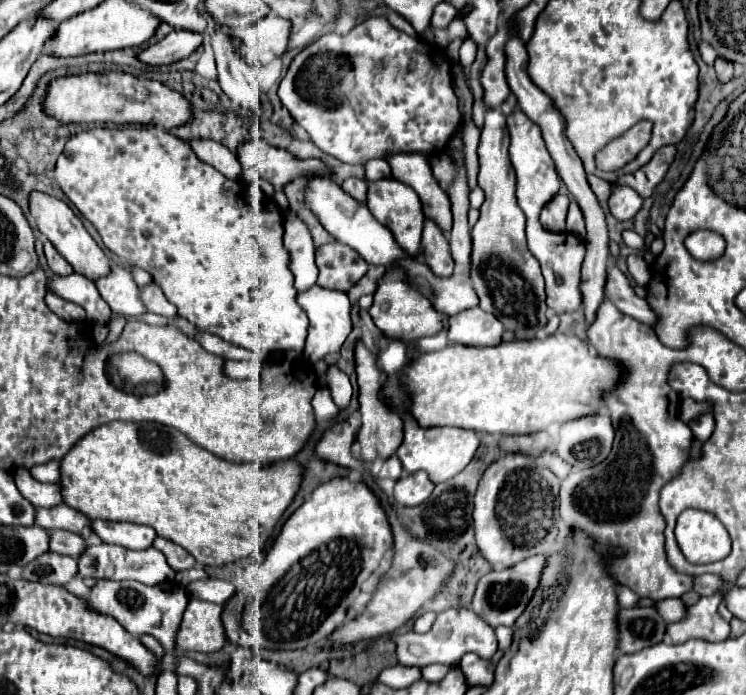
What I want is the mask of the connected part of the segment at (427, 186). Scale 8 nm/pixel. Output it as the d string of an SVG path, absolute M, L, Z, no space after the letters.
M394 156L388 160L392 168L392 176L414 188L414 192L422 200L422 210L428 220L432 220L444 234L450 232L452 214L450 214L450 198L436 184L428 158L420 156Z

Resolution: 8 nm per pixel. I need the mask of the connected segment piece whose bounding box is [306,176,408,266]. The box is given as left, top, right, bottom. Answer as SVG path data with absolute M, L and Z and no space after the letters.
M308 176L306 178L306 206L318 216L318 220L322 222L322 226L340 242L346 242L350 248L358 250L358 254L362 254L362 258L368 264L382 264L382 266L390 266L394 260L400 258L408 258L400 246L396 246L390 230L386 230L386 226L378 224L378 220L370 214L370 210L362 204L356 202L354 198L350 198L336 182L332 182L330 178L322 178L322 176Z

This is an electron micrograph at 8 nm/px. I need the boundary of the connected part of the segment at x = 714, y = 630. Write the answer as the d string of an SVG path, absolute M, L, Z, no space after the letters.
M714 592L712 596L700 597L694 606L686 606L686 616L674 624L666 626L666 636L678 644L690 638L702 640L726 640L730 634L730 624L718 616L718 606L722 602L722 594Z

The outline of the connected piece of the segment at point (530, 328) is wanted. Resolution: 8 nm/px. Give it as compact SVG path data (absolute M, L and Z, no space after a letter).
M486 110L486 120L478 144L478 186L484 190L486 200L480 206L480 218L472 228L474 248L470 278L480 298L480 308L500 318L504 328L514 332L516 340L530 340L536 338L538 330L546 326L544 278L540 274L538 260L526 250L526 218L516 204L516 178L514 168L510 166L508 146L510 138L506 130L506 116L498 110Z

